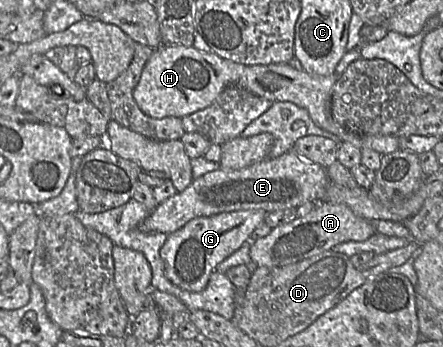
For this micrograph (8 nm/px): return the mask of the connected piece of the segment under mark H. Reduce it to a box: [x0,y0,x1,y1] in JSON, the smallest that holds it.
[133,44,398,155]

